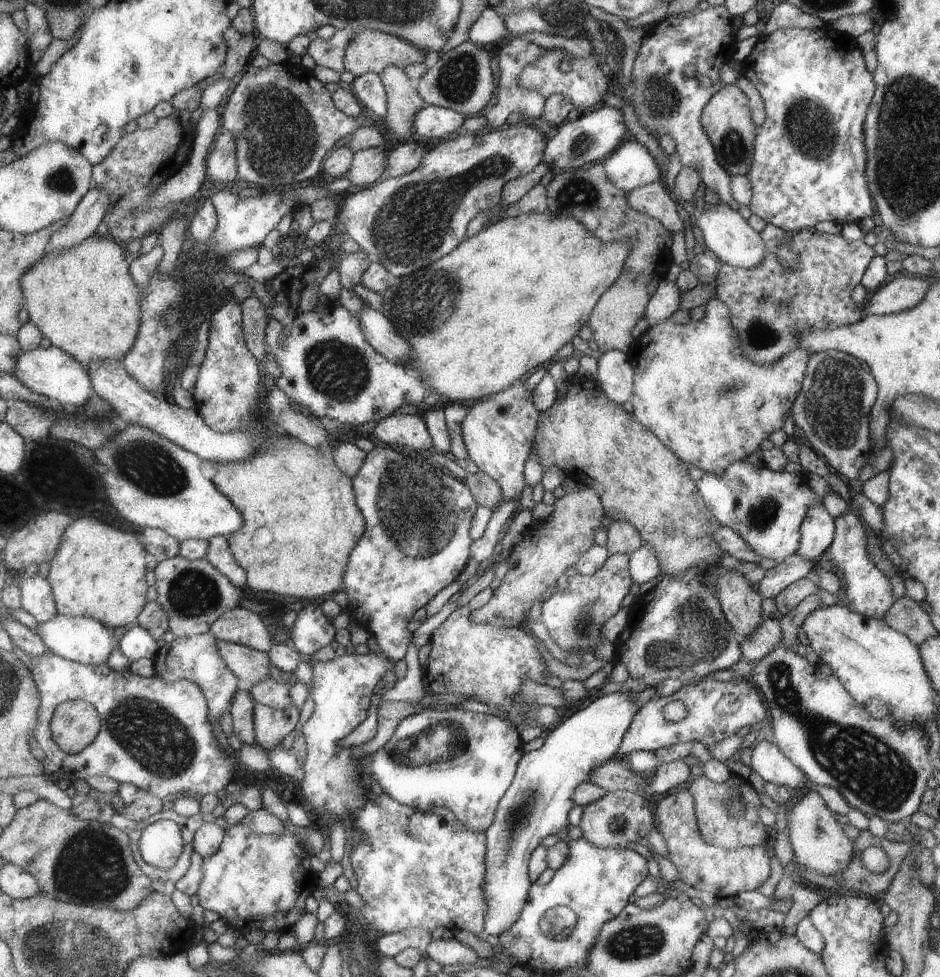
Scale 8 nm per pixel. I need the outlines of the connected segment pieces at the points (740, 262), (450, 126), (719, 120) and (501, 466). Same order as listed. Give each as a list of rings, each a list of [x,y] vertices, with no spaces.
[[[701,201],[698,210],[698,214],[692,217],[693,225],[700,228],[704,244],[723,263],[736,268],[753,269],[763,262],[768,253],[765,240],[760,232],[752,228],[748,220],[744,219],[738,211],[724,203],[709,210],[707,204],[703,204]]]
[[[427,105],[415,114],[414,134],[419,141],[443,141],[463,131],[466,117],[444,107]]]
[[[736,83],[723,85],[703,108],[702,123],[718,151],[719,163],[732,177],[747,175],[752,168],[755,144],[754,124],[752,124],[751,110],[748,106],[748,96],[744,91],[740,90]]]
[[[525,383],[513,384],[499,393],[490,395],[486,399],[468,404],[468,414],[462,421],[462,438],[468,452],[468,458],[478,466],[479,470],[491,476],[501,488],[506,501],[520,499],[524,490],[524,464],[530,456],[530,450],[535,442],[535,432],[541,413],[533,403],[532,391],[528,391]]]

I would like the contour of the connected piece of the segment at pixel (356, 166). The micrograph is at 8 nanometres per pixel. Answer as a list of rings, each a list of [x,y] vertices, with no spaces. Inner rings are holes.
[[[370,147],[357,150],[353,154],[350,170],[347,177],[352,187],[362,189],[373,186],[385,176],[387,158],[384,149]]]

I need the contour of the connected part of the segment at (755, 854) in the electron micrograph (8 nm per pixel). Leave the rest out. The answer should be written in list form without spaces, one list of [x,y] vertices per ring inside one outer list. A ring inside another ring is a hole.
[[[688,789],[664,795],[658,804],[656,830],[666,839],[668,858],[676,865],[681,878],[688,886],[716,894],[718,898],[737,896],[740,892],[756,890],[770,876],[771,860],[762,846],[742,847],[729,851],[724,847],[709,845],[703,840],[696,816],[695,798]]]

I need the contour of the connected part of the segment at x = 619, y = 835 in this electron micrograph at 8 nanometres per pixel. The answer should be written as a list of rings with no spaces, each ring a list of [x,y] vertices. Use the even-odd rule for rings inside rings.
[[[614,791],[606,793],[604,798],[584,807],[583,815],[579,824],[582,830],[582,838],[591,841],[593,845],[603,849],[628,849],[628,844],[638,842],[641,837],[649,838],[648,832],[654,828],[654,812],[650,810],[650,802],[642,795],[630,791]]]

